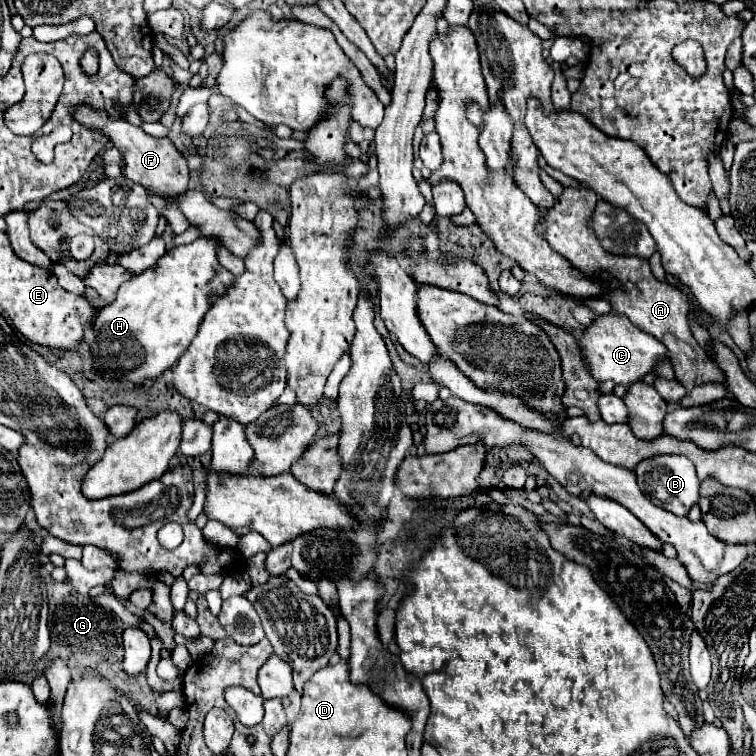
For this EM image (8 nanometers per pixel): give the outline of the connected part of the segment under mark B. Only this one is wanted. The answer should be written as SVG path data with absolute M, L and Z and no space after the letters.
M656 455L656 457L644 459L636 467L636 477L638 477L638 485L640 485L642 493L652 503L656 503L658 507L662 507L678 517L688 515L692 505L696 505L700 499L700 479L696 475L696 469L690 463L690 459L686 459L682 455Z

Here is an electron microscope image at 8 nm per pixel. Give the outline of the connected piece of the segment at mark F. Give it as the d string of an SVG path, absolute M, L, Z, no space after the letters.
M80 107L74 115L80 123L90 125L98 131L102 131L106 137L110 137L110 143L124 155L124 167L122 167L122 175L138 185L142 185L144 189L164 197L166 203L178 199L178 195L184 195L188 191L188 179L190 179L190 169L186 163L186 157L176 149L176 145L164 137L164 139L156 139L148 133L144 133L142 127L134 127L128 121L110 121L104 113L96 113L92 109Z

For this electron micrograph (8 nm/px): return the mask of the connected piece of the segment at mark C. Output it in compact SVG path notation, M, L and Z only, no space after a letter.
M618 313L600 315L590 327L586 327L580 347L584 351L584 359L594 379L598 381L610 379L626 387L640 381L644 375L654 373L654 359L668 359L666 349L662 347L662 343L658 343L658 339L640 331L630 323L630 319L626 319L626 315Z

